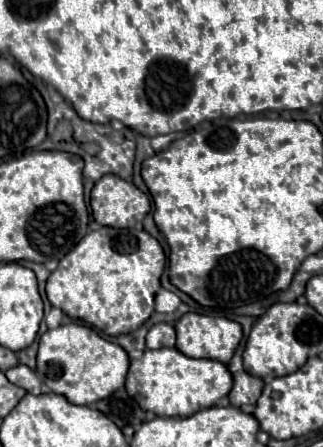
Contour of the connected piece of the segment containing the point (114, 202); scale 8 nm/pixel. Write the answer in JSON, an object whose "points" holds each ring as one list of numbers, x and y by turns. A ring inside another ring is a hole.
{"points":[[117,175,101,177,91,191,91,211,99,225,125,229,143,221,151,203,143,191]]}

